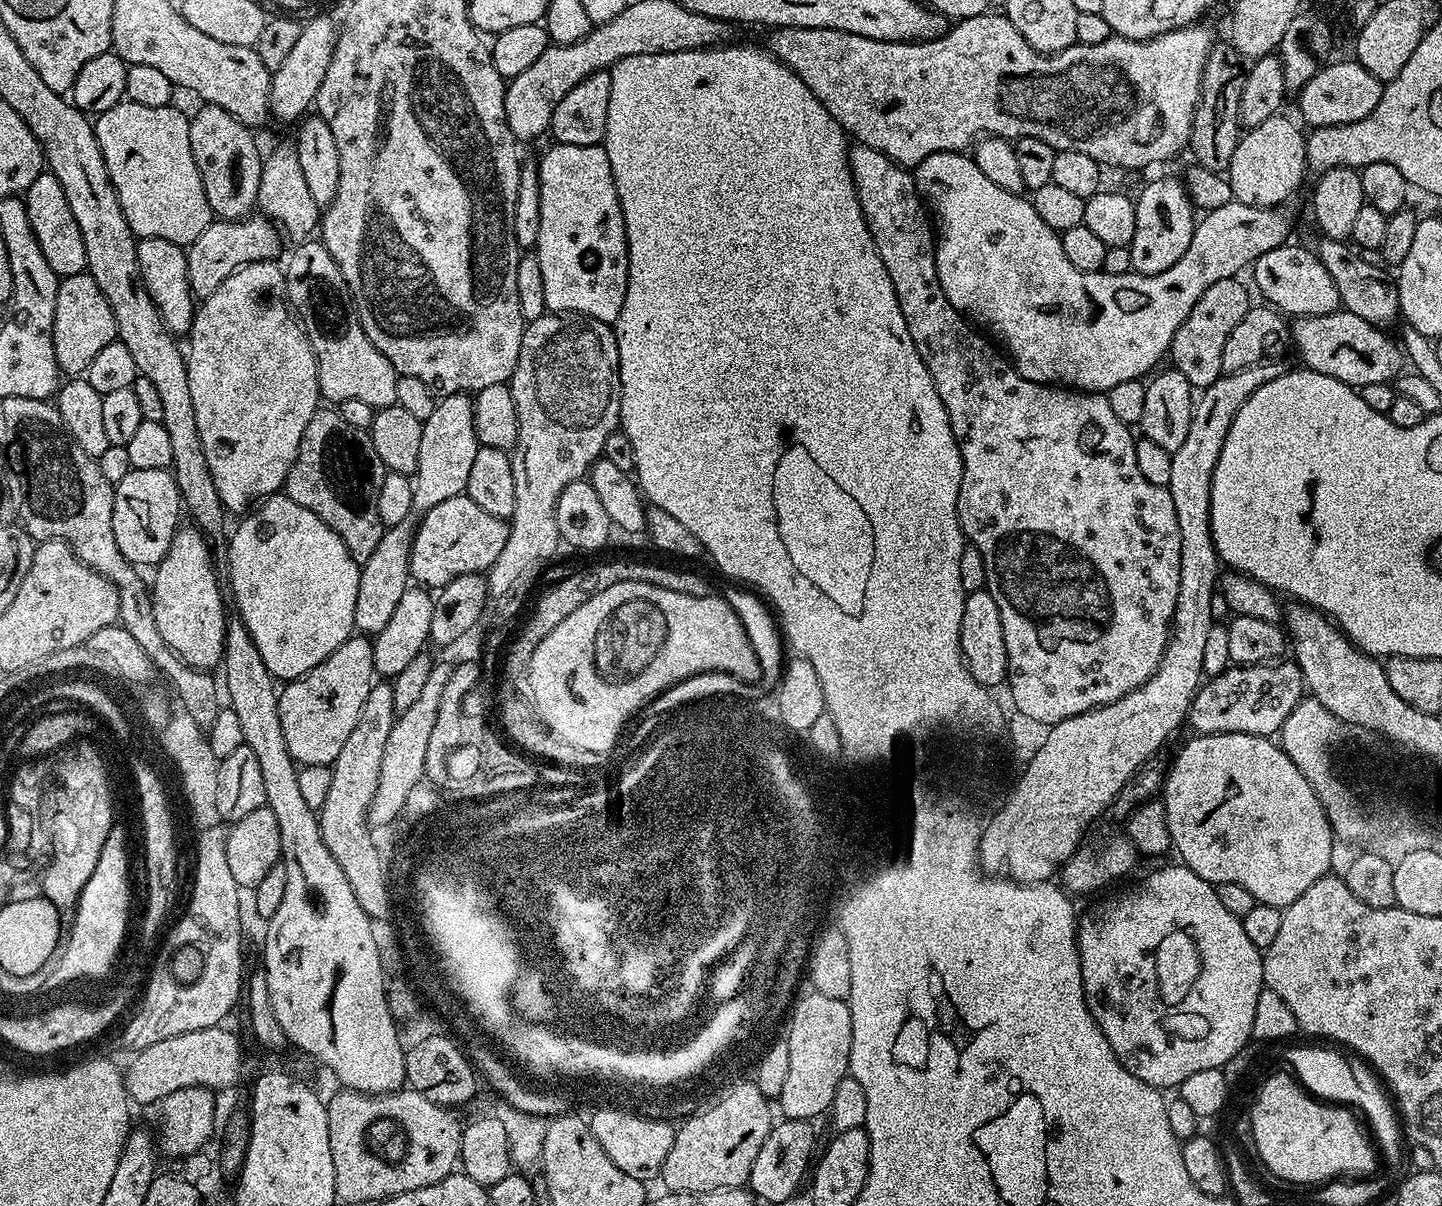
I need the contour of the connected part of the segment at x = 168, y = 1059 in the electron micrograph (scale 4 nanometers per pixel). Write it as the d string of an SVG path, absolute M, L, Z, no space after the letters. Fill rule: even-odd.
M228 1026L190 1030L190 1034L178 1034L131 1057L132 1065L123 1073L124 1088L133 1105L162 1101L174 1090L183 1088L232 1088L244 1072L244 1052L240 1040Z

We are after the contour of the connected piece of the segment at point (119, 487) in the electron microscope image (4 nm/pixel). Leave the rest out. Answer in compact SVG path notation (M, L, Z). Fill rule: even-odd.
M132 468L122 482L114 485L114 542L118 542L118 550L122 558L132 564L155 566L170 550L170 542L181 527L182 501L176 485L176 477L169 469L138 470Z

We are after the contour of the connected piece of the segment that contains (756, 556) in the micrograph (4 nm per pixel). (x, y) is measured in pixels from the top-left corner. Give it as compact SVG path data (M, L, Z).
M729 42L714 48L696 48L693 52L667 52L666 54L642 54L619 60L612 65L612 89L610 90L610 106L606 114L606 130L602 147L610 158L610 170L614 174L614 186L618 190L618 202L622 206L622 218L626 222L626 238L628 239L628 289L626 302L622 302L622 314L616 320L614 331L617 338L618 362L620 363L620 428L630 438L630 446L634 446L634 473L640 485L640 491L649 505L666 510L673 518L678 518L690 534L698 538L701 549L725 572L733 576L733 581L743 582L753 589L759 590L766 597L767 603L774 609L778 617L779 627L786 637L787 643L797 648L799 655L814 666L814 674L818 674L826 715L837 727L841 740L842 752L848 760L859 762L879 762L883 756L897 751L902 734L921 734L941 722L962 723L984 722L989 719L987 708L992 700L989 689L983 688L970 674L964 665L964 655L960 649L960 623L966 593L962 590L962 578L958 578L958 562L962 562L962 554L966 547L964 531L960 529L960 519L956 509L956 495L962 486L962 454L958 450L958 442L954 438L954 430L950 426L950 418L946 414L946 406L942 406L942 398L938 398L938 390L914 346L914 338L910 338L910 330L906 326L906 318L902 318L902 306L898 306L898 298L894 294L894 282L890 282L890 274L886 274L886 266L878 254L878 246L866 226L866 218L862 214L862 206L856 197L856 183L852 180L852 167L848 165L850 140L837 120L829 114L826 106L810 94L810 86L794 74L794 70L786 67L776 59L767 47L755 48L752 44L736 44Z

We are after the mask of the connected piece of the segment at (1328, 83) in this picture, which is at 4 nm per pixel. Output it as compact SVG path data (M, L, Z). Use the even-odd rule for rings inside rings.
M1349 58L1349 60L1340 60L1337 64L1333 62L1325 63L1323 68L1306 82L1306 86L1298 90L1300 96L1300 116L1299 119L1305 125L1312 128L1325 128L1326 126L1343 126L1344 124L1353 124L1378 106L1378 102L1384 93L1384 84L1370 70L1361 66L1359 60Z

